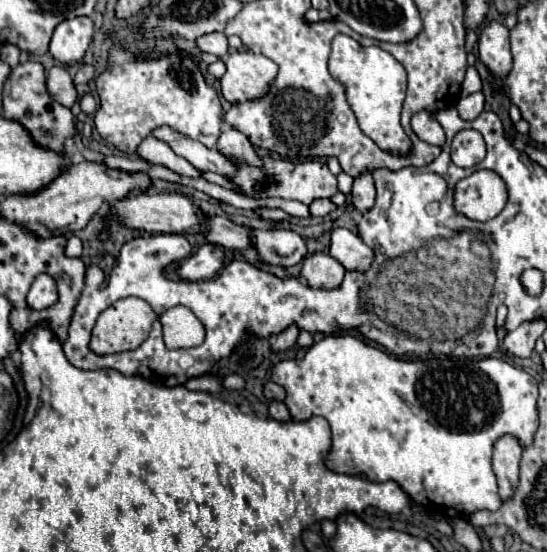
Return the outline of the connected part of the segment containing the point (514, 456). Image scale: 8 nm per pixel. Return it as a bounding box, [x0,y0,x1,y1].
[493,436,521,500]

